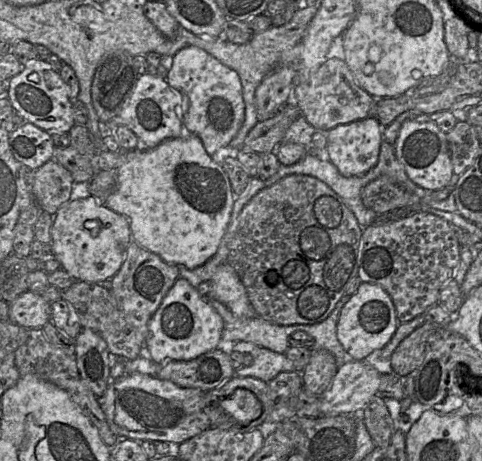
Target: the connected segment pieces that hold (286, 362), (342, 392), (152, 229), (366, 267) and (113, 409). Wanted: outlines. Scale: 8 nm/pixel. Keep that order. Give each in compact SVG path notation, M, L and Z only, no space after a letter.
M238 341L230 345L230 349L249 353L253 357L251 365L235 370L238 377L255 377L268 383L281 372L295 370L293 362L285 353L277 353L252 342Z
M349 360L340 367L335 374L330 386L320 396L320 415L325 417L339 416L344 414L360 414L370 403L372 398L378 395L381 373L366 361Z
M193 134L167 139L155 148L131 150L126 162L116 170L115 189L105 202L106 207L128 219L133 241L166 263L188 269L203 265L215 255L233 204L234 195L227 174L211 159L201 139Z
M417 212L363 230L357 276L362 282L378 284L389 294L399 323L411 321L438 303L441 289L453 279L461 253L454 228L434 214Z
M132 373L112 380L99 402L111 430L119 438L140 443L144 440L182 443L211 427L205 413L206 392L181 387L158 376Z

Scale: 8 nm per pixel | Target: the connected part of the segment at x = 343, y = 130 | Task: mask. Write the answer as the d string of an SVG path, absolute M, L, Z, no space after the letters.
M373 115L332 128L327 132L329 161L345 177L367 173L378 161L384 128Z

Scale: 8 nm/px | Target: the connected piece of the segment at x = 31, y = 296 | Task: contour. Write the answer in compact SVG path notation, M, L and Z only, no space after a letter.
M26 291L9 303L9 321L27 329L43 328L51 320L51 303L40 293Z

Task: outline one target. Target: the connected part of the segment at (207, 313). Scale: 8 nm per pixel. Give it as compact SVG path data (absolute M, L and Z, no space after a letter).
M179 277L163 298L148 324L146 354L155 362L191 360L222 347L223 319L208 301L201 298L197 288Z

